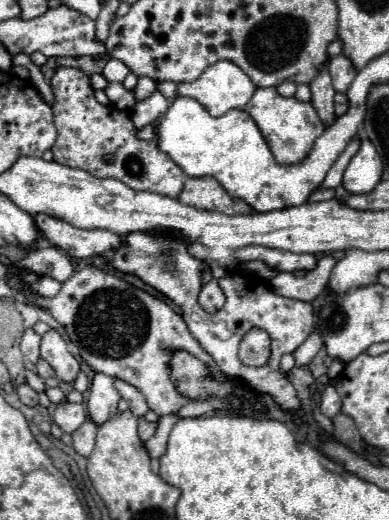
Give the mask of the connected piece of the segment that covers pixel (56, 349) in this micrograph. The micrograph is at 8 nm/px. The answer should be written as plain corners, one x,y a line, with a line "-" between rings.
48,330
40,342
42,358
54,368
60,382
74,382
80,372
80,362
70,354
68,344
58,330

